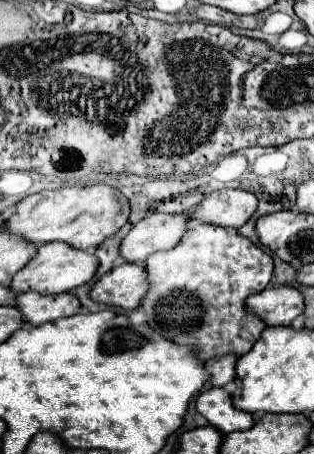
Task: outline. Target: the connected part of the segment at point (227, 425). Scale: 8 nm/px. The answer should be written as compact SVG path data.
M214 387L210 391L204 391L196 399L196 409L200 415L208 419L210 425L218 427L224 435L232 431L246 431L254 425L254 417L250 413L242 413L240 409L234 409L230 401L230 393L226 393L220 387Z

